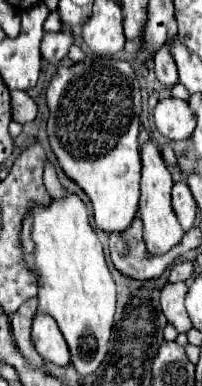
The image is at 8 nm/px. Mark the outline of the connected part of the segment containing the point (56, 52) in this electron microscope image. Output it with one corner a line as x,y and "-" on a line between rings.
63,28
61,32
49,32
43,36
43,42
41,42
41,54
43,54
43,60
51,62
51,64
59,64
63,60
63,56
67,56
69,48
73,44
73,32

